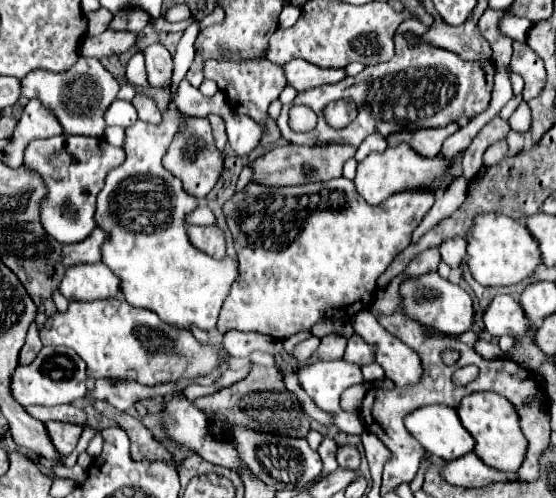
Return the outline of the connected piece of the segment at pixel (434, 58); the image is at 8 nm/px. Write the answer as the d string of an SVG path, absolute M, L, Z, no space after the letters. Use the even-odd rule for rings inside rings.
M406 32L394 36L396 54L392 60L382 62L378 66L366 66L356 76L346 76L342 82L318 86L314 90L306 90L306 94L298 94L290 104L282 108L278 118L278 128L282 138L292 144L350 144L358 146L368 134L382 134L384 138L394 132L412 132L422 128L438 128L450 122L456 122L462 116L476 116L486 110L492 92L494 80L494 64L488 62L488 70L482 70L482 62L462 60L458 54L450 50L442 50L438 46L430 46L422 42L422 38L408 38ZM336 100L352 100L356 102L358 114L346 128L332 128L324 118L324 108L328 102ZM294 104L306 104L318 114L318 128L312 132L296 134L288 128L288 110Z

